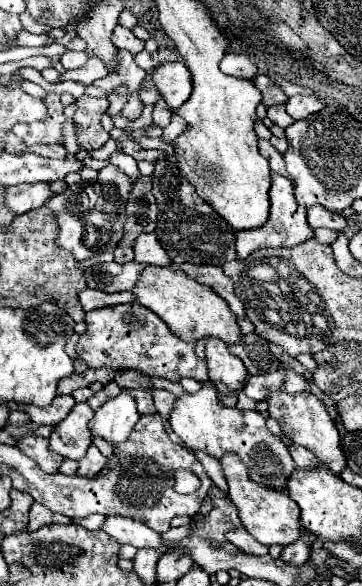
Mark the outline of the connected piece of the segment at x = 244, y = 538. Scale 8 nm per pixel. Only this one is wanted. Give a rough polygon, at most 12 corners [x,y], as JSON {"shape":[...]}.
{"shape":[[244,527],[226,535],[230,543],[252,555],[266,555],[268,547],[250,537]]}

